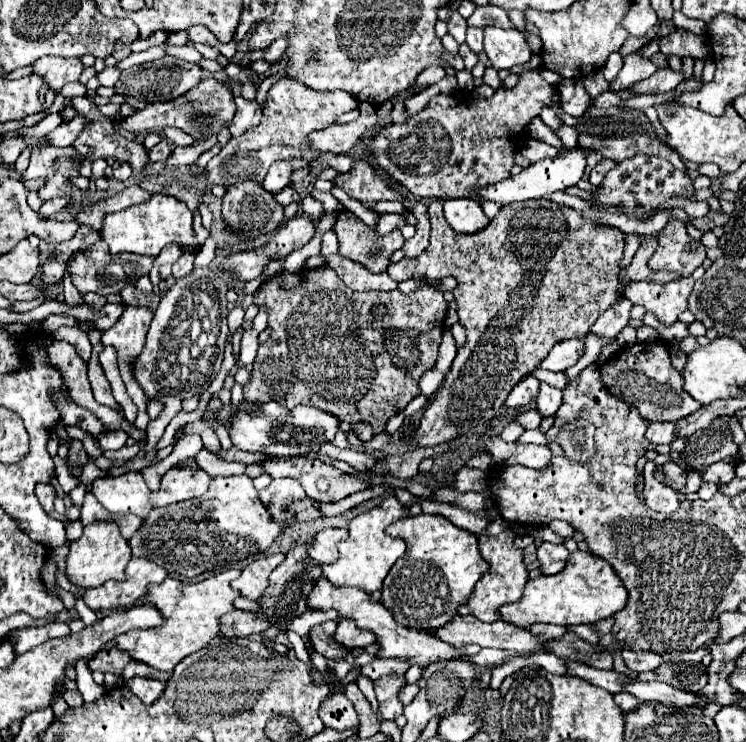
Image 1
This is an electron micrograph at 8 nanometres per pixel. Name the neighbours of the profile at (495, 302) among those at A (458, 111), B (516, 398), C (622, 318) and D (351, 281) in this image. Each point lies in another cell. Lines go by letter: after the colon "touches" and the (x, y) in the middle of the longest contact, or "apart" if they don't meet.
A: touches (435, 199)
B: touches (513, 387)
C: touches (605, 311)
D: touches (392, 277)

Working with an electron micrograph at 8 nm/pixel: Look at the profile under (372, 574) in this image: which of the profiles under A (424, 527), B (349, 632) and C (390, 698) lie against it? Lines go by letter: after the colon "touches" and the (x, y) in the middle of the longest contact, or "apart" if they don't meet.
A: touches (389, 570)
B: apart
C: apart

